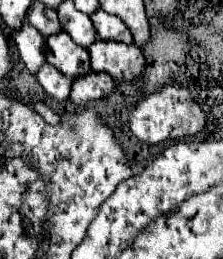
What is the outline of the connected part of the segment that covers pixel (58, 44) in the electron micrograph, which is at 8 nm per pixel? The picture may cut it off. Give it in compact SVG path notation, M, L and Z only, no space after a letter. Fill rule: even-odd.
M65 31L47 37L45 57L53 67L57 67L63 75L69 75L71 79L87 75L91 71L87 49L79 47Z

